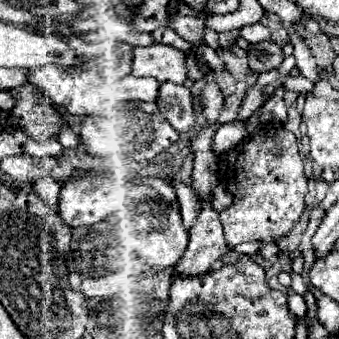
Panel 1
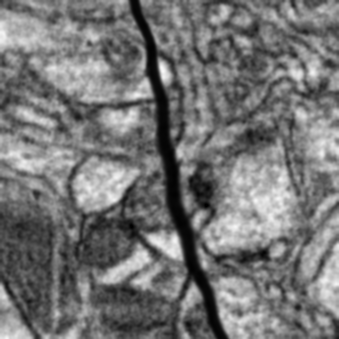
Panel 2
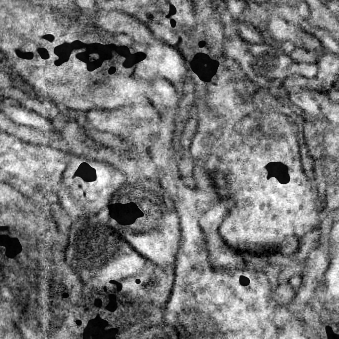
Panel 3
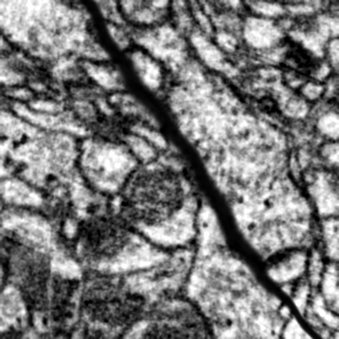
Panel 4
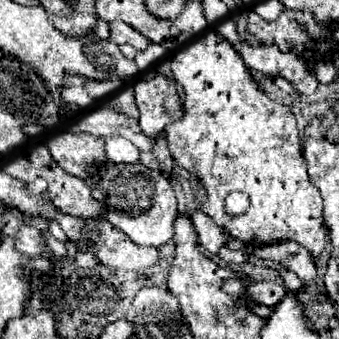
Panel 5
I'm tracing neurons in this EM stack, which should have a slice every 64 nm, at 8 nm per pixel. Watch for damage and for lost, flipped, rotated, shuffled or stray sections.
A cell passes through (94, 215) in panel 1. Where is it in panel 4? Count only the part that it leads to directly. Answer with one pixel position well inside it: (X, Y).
(110, 165)

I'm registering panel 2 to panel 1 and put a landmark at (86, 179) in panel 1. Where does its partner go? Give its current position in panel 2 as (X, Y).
(97, 167)

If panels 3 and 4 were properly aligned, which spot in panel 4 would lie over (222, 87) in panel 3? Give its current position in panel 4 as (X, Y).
(208, 98)

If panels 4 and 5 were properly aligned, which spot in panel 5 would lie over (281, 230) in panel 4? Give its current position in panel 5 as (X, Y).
(287, 211)

